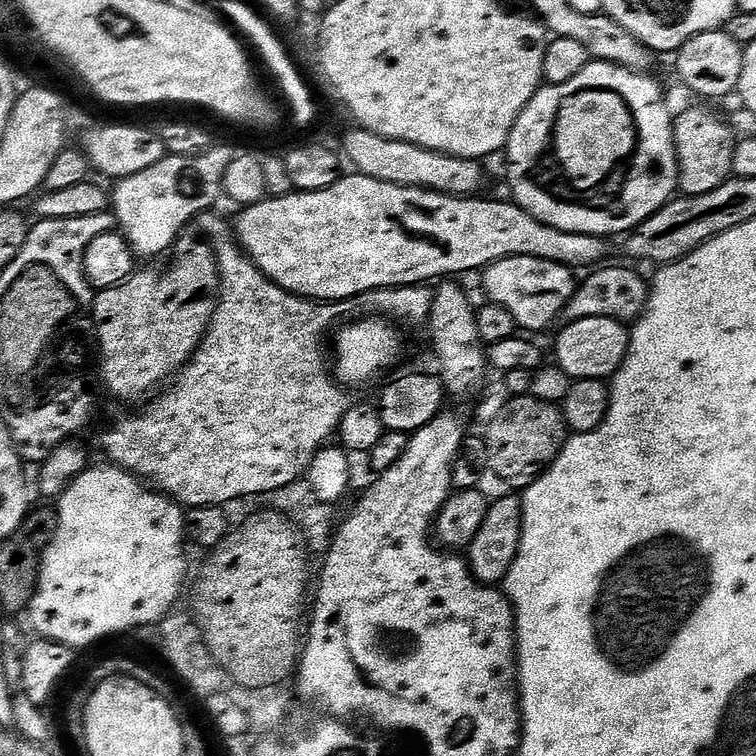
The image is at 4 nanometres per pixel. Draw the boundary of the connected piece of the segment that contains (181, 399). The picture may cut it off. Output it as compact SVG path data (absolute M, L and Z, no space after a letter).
M209 215L204 228L208 231L207 243L216 254L216 264L220 267L220 301L216 303L216 313L212 316L212 325L208 328L208 335L204 341L208 348L201 344L199 352L188 361L186 367L179 373L175 381L176 389L165 394L161 400L156 400L145 412L137 416L120 416L108 424L108 433L104 436L104 452L109 456L111 463L125 472L135 474L141 481L155 486L163 495L173 499L181 506L193 508L207 508L209 506L228 506L231 500L240 500L243 496L260 498L263 492L276 492L279 488L288 488L296 479L305 475L311 460L318 451L329 443L328 440L337 435L340 423L347 414L350 401L343 392L345 389L339 383L335 384L328 376L320 373L320 339L341 323L340 319L347 314L347 303L344 302L317 302L302 296L295 296L284 288L279 288L258 265L251 256L244 251L239 239L234 235L234 228L220 216Z

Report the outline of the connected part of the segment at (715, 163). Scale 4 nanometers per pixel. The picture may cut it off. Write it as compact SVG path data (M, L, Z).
M688 108L681 116L675 117L672 133L676 143L676 161L680 167L678 188L684 196L710 194L722 178L733 175L732 163L738 140L714 113L704 108Z

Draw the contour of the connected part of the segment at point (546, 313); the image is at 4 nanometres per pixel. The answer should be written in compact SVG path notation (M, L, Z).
M533 256L504 257L483 269L482 276L484 276L484 292L488 295L487 299L491 303L505 308L516 319L517 325L523 331L525 328L528 332L540 332L543 328L550 327L555 320L559 321L564 307L570 302L578 287L578 276L573 269L553 260L543 260Z

